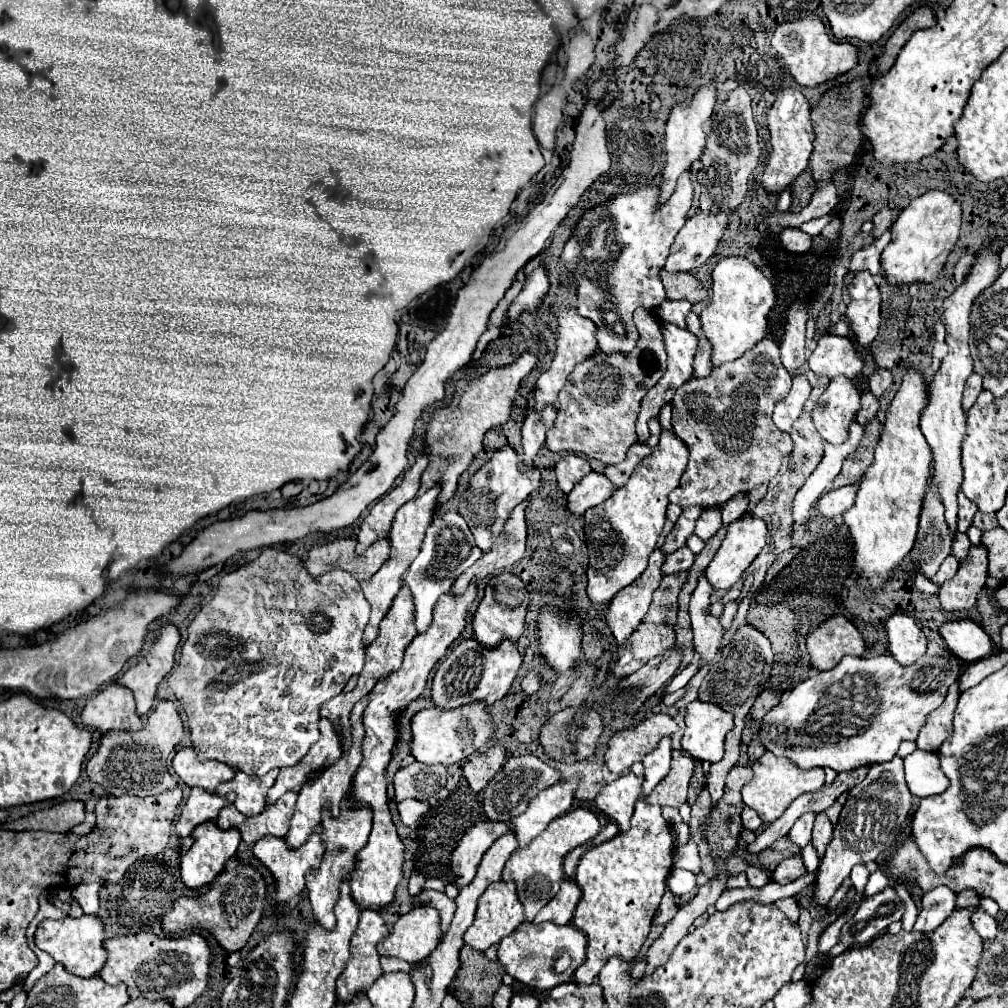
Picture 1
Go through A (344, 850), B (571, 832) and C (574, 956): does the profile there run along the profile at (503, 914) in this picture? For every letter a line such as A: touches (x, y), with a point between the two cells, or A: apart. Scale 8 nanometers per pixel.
A: apart
B: touches (517, 895)
C: touches (511, 932)

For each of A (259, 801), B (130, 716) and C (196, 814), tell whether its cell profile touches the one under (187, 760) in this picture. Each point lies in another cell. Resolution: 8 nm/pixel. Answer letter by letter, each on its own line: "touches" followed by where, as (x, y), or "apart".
A: touches (225, 781)
B: apart
C: touches (203, 789)

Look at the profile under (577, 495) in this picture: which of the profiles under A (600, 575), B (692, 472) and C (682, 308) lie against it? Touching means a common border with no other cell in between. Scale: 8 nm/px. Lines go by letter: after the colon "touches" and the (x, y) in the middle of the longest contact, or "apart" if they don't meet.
A: touches (600, 503)
B: apart
C: apart

